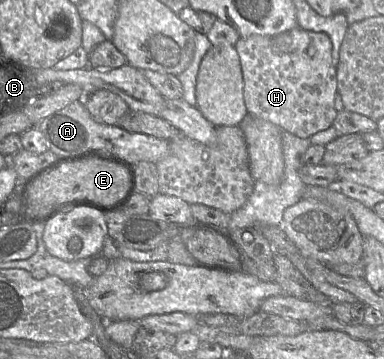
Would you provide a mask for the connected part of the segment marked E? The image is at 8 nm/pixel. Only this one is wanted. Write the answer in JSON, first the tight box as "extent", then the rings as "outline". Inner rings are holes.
{"extent":[27,156,132,213],"outline":[[[88,156],[61,164],[35,180],[28,189],[27,207],[36,207],[40,213],[65,201],[87,198],[101,204],[114,204],[121,199],[132,186],[130,168],[112,158]]]}

